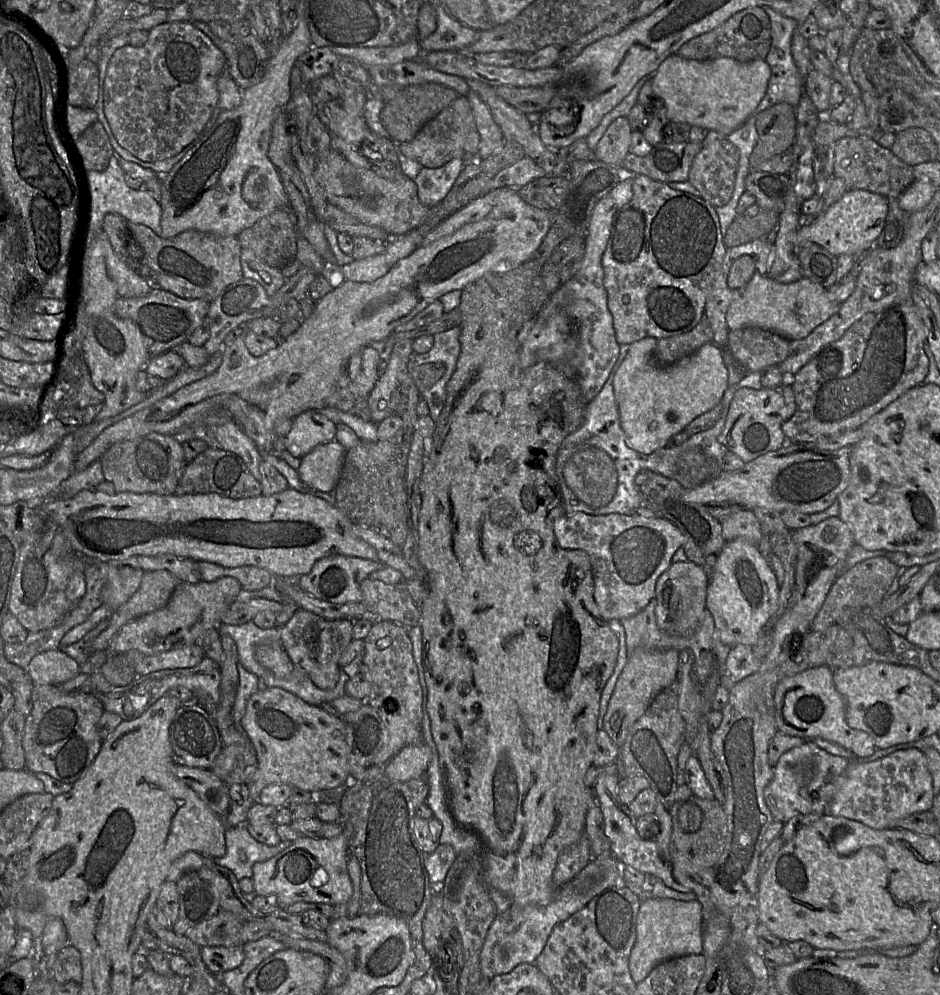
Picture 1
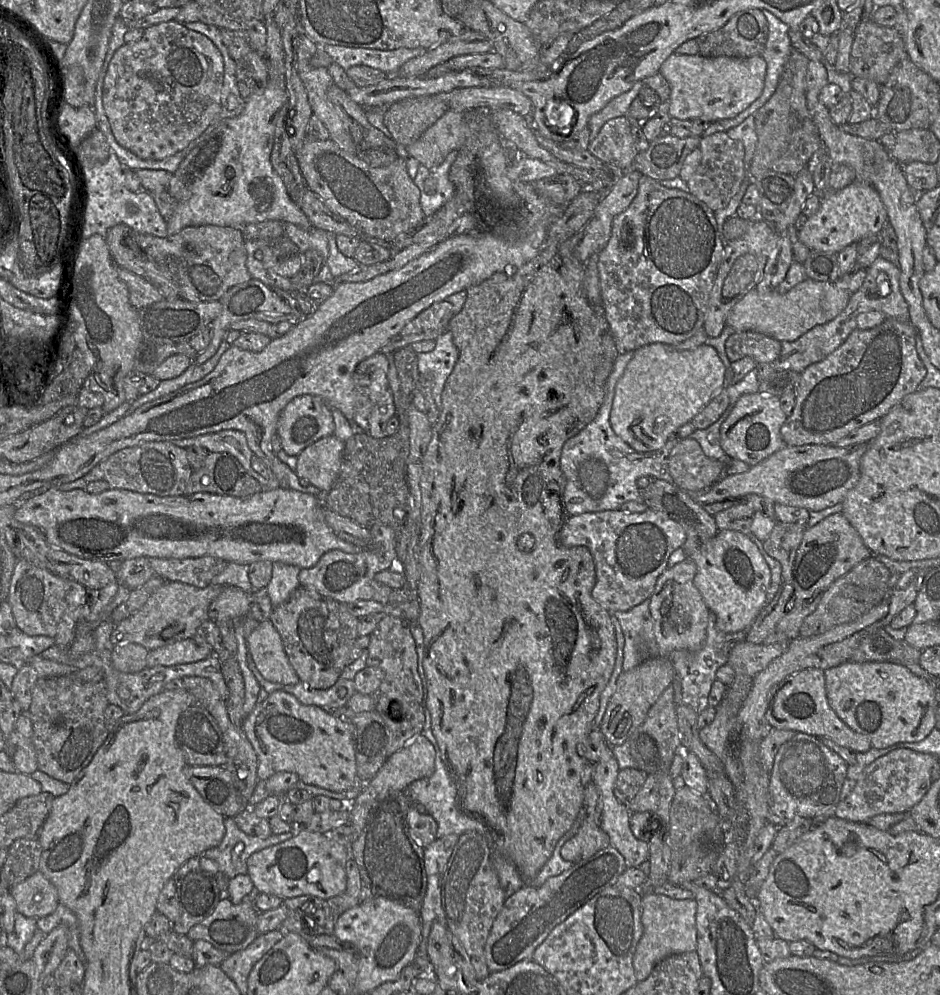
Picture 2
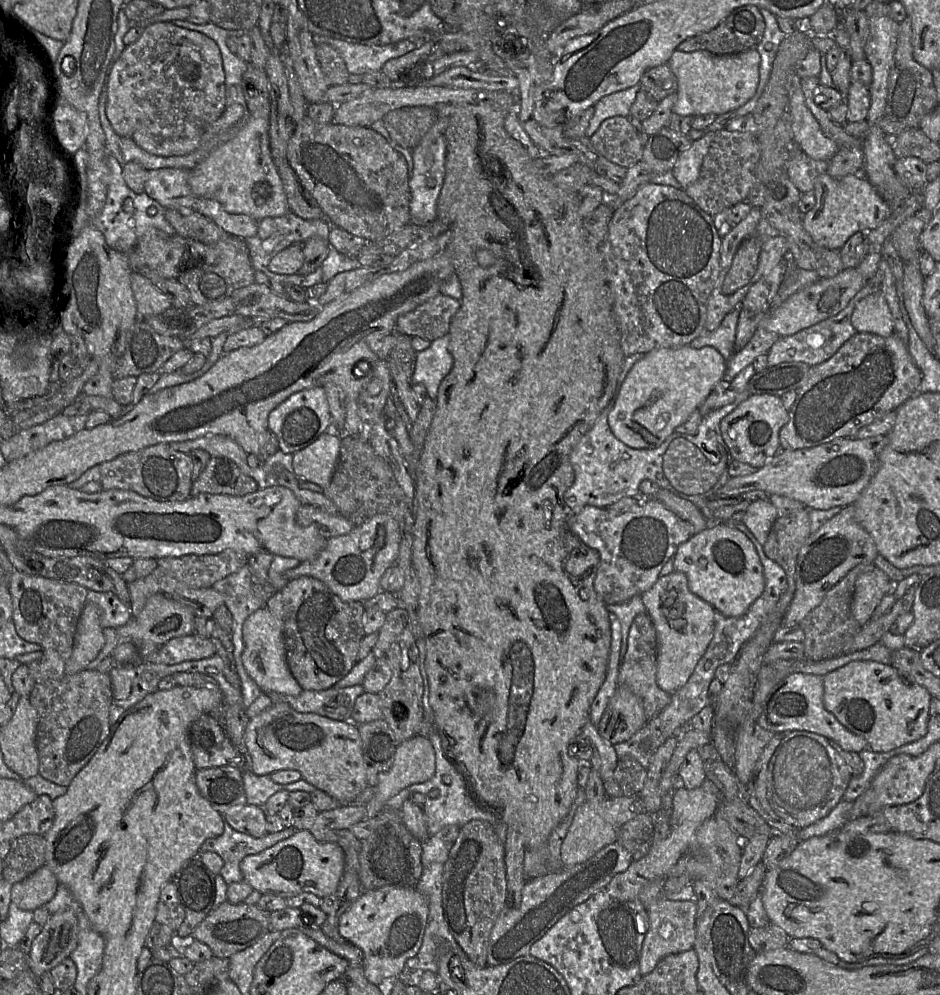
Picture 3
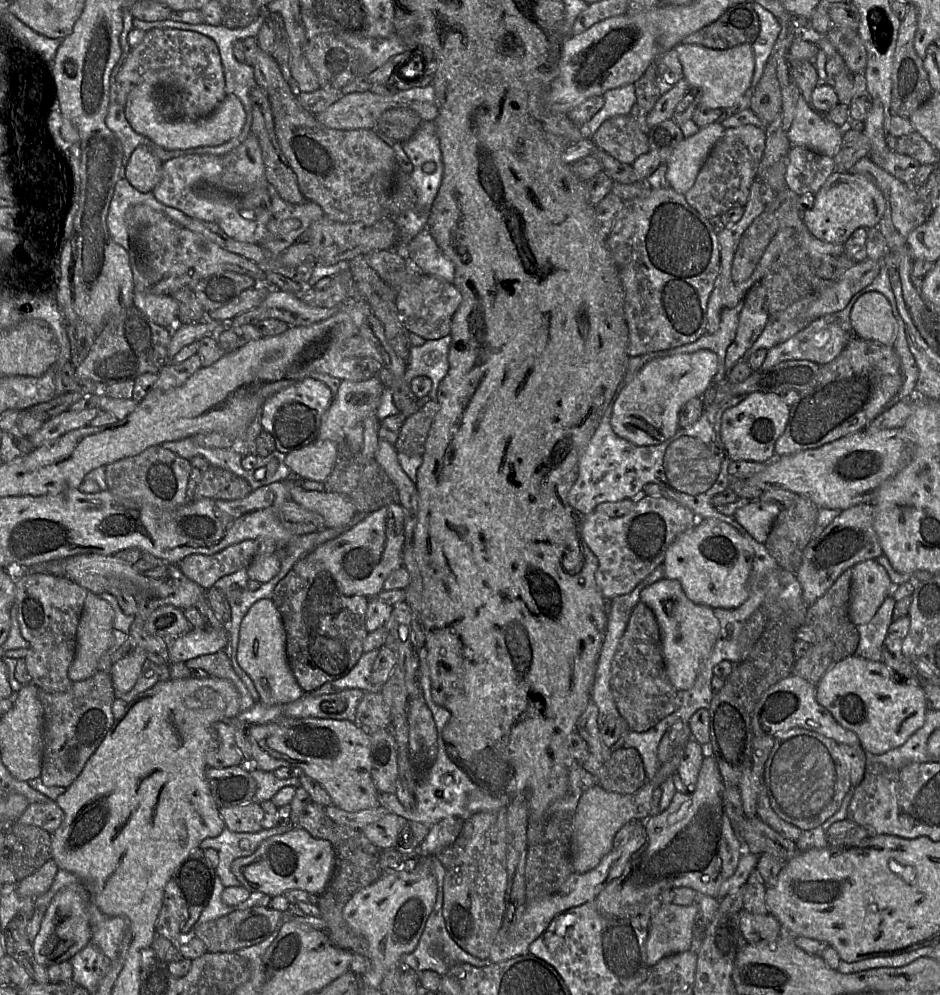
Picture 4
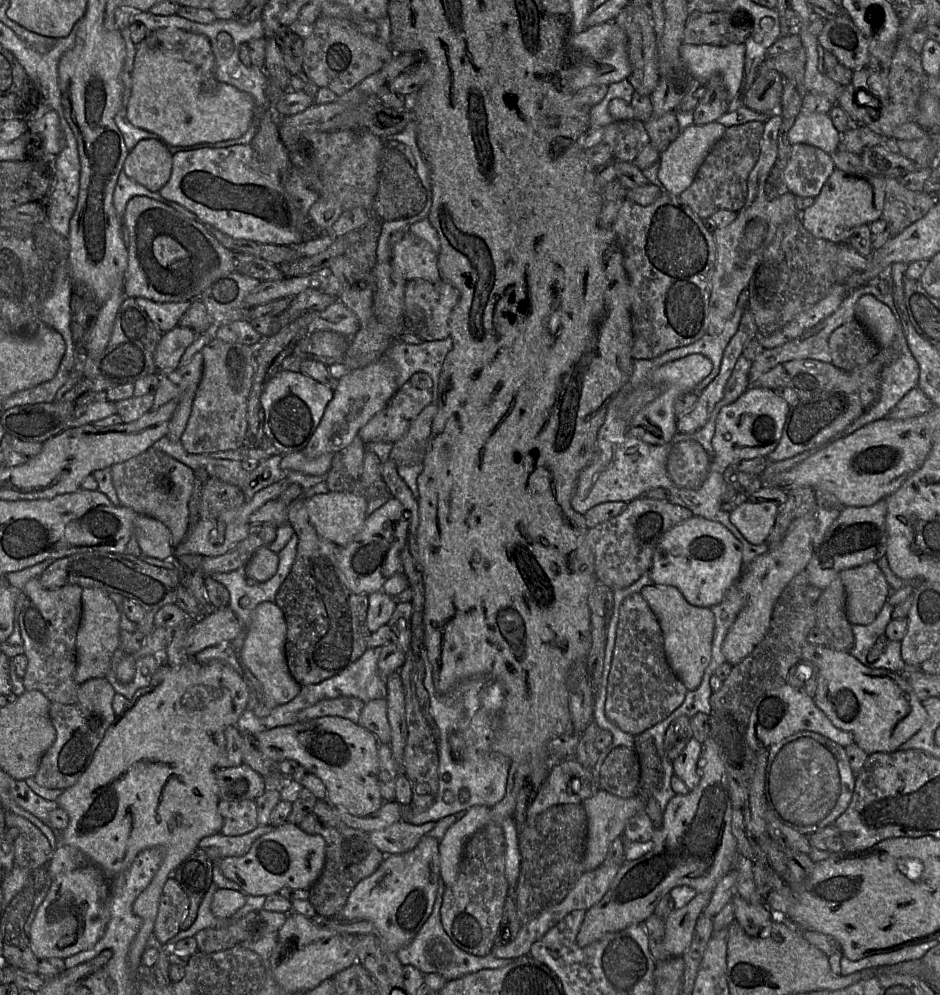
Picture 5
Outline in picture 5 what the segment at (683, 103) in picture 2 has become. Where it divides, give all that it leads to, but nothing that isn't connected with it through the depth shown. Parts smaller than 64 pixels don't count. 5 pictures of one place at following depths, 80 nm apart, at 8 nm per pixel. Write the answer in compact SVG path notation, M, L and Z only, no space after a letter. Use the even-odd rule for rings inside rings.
M683 43L681 44L679 51L680 56L687 65L692 77L701 81L704 84L704 87L706 80L721 79L728 91L729 101L739 92L744 77L745 44L741 43L721 47Z

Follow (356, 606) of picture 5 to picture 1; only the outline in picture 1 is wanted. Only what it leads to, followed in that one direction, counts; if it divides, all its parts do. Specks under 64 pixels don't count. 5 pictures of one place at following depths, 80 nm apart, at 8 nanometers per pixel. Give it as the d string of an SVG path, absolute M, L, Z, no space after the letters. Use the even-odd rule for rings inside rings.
M298 607L290 620L280 628L281 643L294 665L301 666L320 689L333 688L339 679L339 658L353 640L356 619L325 619Z

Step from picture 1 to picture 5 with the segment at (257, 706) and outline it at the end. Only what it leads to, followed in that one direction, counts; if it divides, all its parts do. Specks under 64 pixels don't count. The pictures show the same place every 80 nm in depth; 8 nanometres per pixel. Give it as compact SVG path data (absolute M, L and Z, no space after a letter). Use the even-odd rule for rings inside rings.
M321 717L298 721L292 725L278 726L262 731L254 736L263 757L278 764L283 760L293 760L317 776L327 789L328 802L337 809L355 816L366 816L376 812L384 803L378 783L378 740L369 730L358 723L341 717Z

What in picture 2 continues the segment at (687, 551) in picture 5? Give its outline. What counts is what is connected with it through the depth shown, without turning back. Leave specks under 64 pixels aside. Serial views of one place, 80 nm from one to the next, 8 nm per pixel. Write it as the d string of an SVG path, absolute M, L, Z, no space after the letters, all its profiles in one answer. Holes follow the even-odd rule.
M722 530L697 549L690 559L696 564L697 572L693 579L705 604L716 616L716 625L725 633L746 631L757 618L765 604L771 582L771 572L756 544L746 535L733 530Z

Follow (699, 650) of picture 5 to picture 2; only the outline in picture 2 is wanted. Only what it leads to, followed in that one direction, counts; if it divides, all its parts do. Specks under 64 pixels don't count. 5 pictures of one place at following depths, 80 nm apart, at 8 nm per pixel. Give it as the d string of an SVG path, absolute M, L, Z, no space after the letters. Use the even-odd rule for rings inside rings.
M686 558L685 561L666 568L656 581L649 598L649 610L653 619L658 657L668 657L675 650L696 651L706 639L710 610L694 586L696 572L696 564L690 558Z

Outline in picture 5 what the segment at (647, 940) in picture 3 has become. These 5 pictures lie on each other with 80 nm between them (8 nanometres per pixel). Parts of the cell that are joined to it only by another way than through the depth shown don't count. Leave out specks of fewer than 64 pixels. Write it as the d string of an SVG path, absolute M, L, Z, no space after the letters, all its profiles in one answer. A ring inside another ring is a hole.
M712 892L697 893L684 907L675 909L665 920L662 942L665 957L681 957L689 948L699 916L709 904Z

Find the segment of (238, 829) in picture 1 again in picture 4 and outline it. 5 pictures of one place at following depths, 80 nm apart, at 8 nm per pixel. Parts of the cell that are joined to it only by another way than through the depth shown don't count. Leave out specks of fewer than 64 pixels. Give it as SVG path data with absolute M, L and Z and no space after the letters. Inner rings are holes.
M289 822L270 829L263 828L256 833L238 833L230 831L225 826L220 835L204 839L199 847L202 850L215 849L219 855L219 863L215 868L216 875L225 887L239 887L241 883L231 871L232 862L237 858L252 855L266 839L282 835L293 828L294 826Z

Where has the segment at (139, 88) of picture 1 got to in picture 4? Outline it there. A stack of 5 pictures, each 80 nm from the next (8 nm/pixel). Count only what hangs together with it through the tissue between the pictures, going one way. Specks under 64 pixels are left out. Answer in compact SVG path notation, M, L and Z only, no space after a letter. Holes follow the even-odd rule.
M152 28L145 32L142 41L132 47L117 73L118 88L128 95L130 90L141 82L149 85L164 85L174 93L175 116L195 120L210 115L226 96L224 72L219 49L216 43L198 32L175 28Z

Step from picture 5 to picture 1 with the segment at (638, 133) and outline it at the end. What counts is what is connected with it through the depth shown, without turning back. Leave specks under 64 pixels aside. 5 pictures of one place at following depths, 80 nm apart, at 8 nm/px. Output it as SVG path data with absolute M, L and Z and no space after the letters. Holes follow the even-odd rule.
M618 117L607 128L593 151L594 159L621 169L629 154L631 128L626 117Z

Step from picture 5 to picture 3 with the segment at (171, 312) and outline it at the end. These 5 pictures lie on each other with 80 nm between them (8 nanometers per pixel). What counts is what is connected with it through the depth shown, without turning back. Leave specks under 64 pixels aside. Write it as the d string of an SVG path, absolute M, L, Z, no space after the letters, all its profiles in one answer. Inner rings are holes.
M132 272L131 285L141 318L156 316L172 307L169 297L142 274Z

